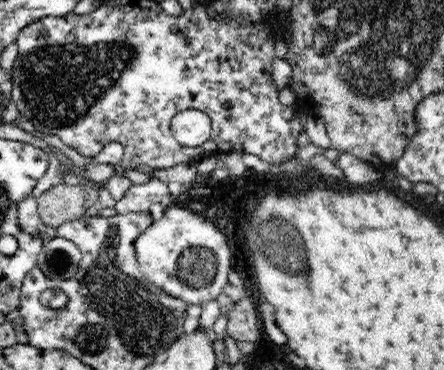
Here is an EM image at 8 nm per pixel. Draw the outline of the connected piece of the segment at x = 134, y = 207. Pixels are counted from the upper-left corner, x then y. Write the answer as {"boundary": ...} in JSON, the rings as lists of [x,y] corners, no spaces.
{"boundary":[[[150,179],[146,184],[133,185],[121,200],[116,202],[115,209],[117,215],[130,212],[147,213],[152,204],[166,204],[172,196],[168,184],[158,179]]]}

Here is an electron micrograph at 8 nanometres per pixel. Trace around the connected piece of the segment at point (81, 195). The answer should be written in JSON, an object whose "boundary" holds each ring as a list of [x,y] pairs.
{"boundary":[[[92,183],[52,186],[37,198],[41,223],[57,228],[84,217],[90,207],[98,206],[98,193],[98,185]]]}

